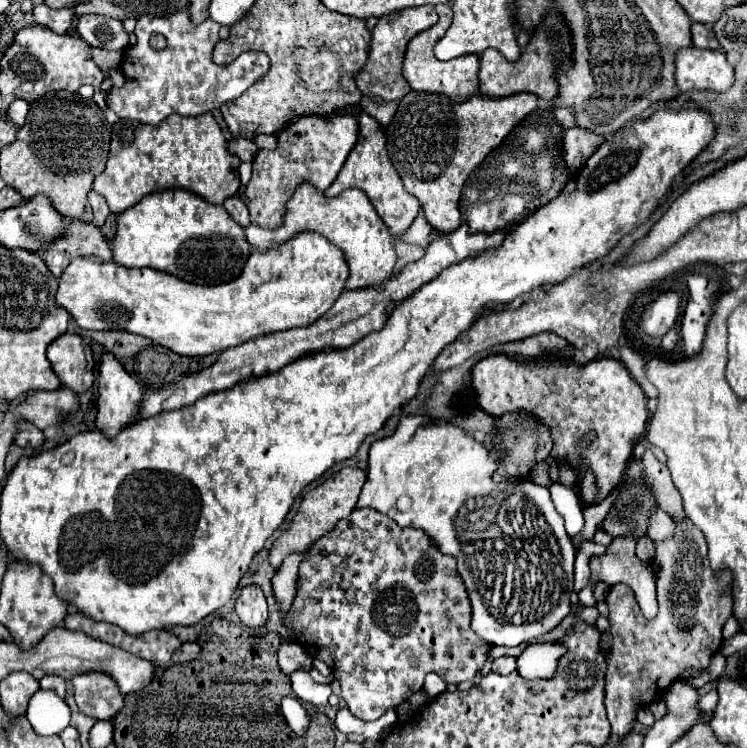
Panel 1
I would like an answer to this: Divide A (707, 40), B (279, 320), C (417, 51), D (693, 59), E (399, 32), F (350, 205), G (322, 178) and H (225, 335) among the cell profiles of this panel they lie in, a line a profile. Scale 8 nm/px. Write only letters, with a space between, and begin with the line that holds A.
A
B H
C
D
E
F
G

